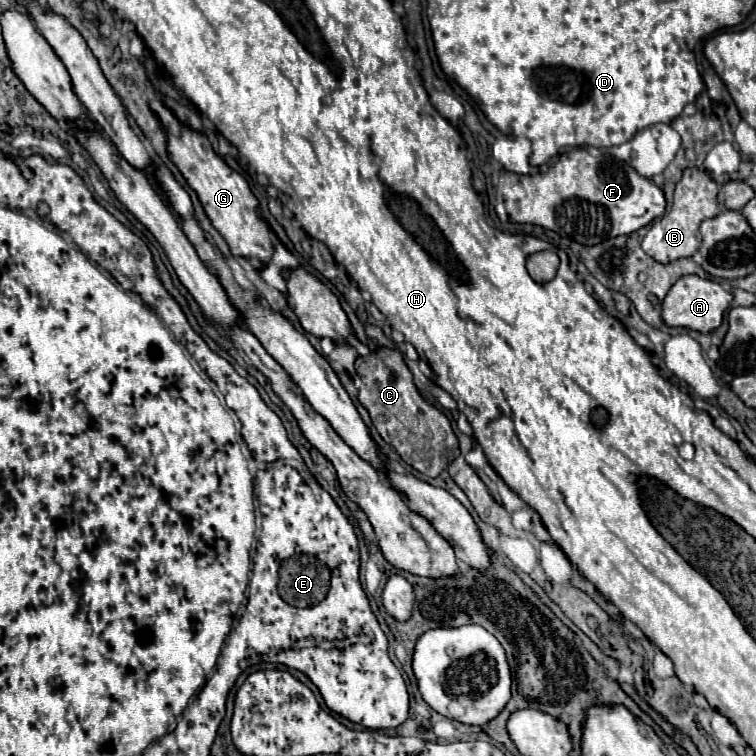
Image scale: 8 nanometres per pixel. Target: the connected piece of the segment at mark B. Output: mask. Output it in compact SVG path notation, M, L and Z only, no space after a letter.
M685 168L683 176L675 188L675 200L673 200L671 212L661 216L651 226L651 230L647 232L647 236L641 242L643 250L661 264L667 264L667 262L681 258L692 258L695 250L701 244L699 224L707 218L715 218L721 212L719 202L717 202L717 194L719 194L719 184L705 170Z

